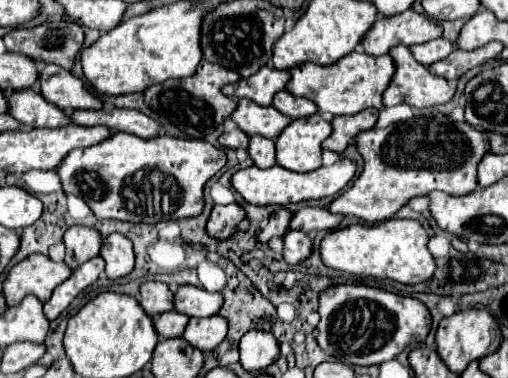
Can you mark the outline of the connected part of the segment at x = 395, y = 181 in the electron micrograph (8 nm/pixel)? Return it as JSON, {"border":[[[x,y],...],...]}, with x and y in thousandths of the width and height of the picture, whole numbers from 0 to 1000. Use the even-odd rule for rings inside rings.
{"border":[[[815,310],[795,325],[764,331],[760,341],[736,336],[701,362],[705,399],[717,415],[717,452],[697,479],[689,500],[681,500],[665,526],[654,532],[650,558],[669,569],[693,569],[720,590],[748,590],[780,569],[787,548],[795,548],[811,521],[835,521],[846,505],[874,505],[882,516],[917,516],[941,500],[941,426],[957,405],[965,405],[965,368],[933,341],[921,325],[898,325],[886,315],[854,315],[854,310]]]}

